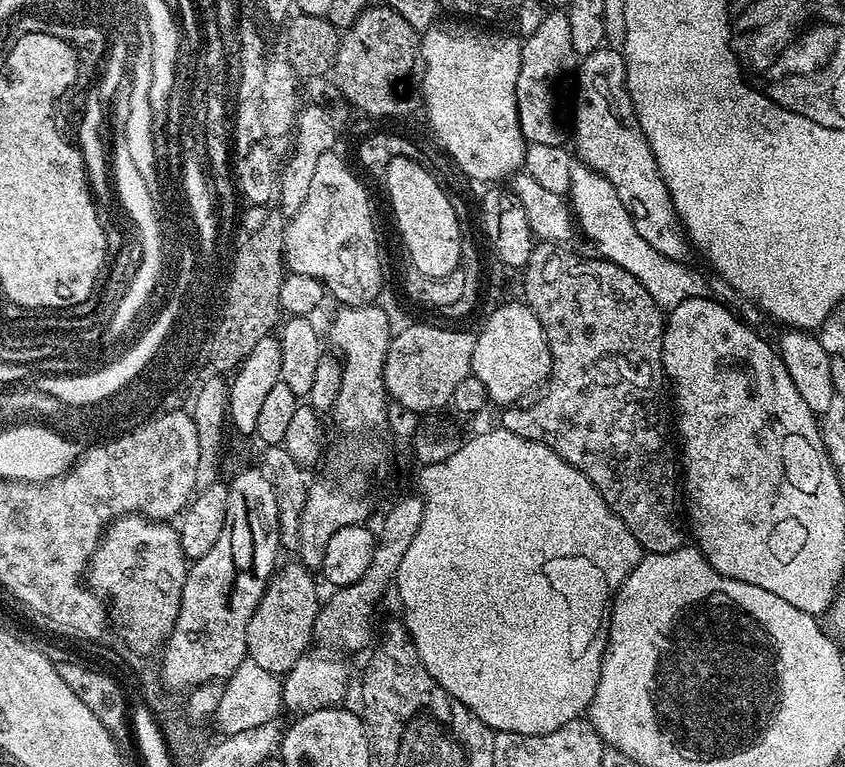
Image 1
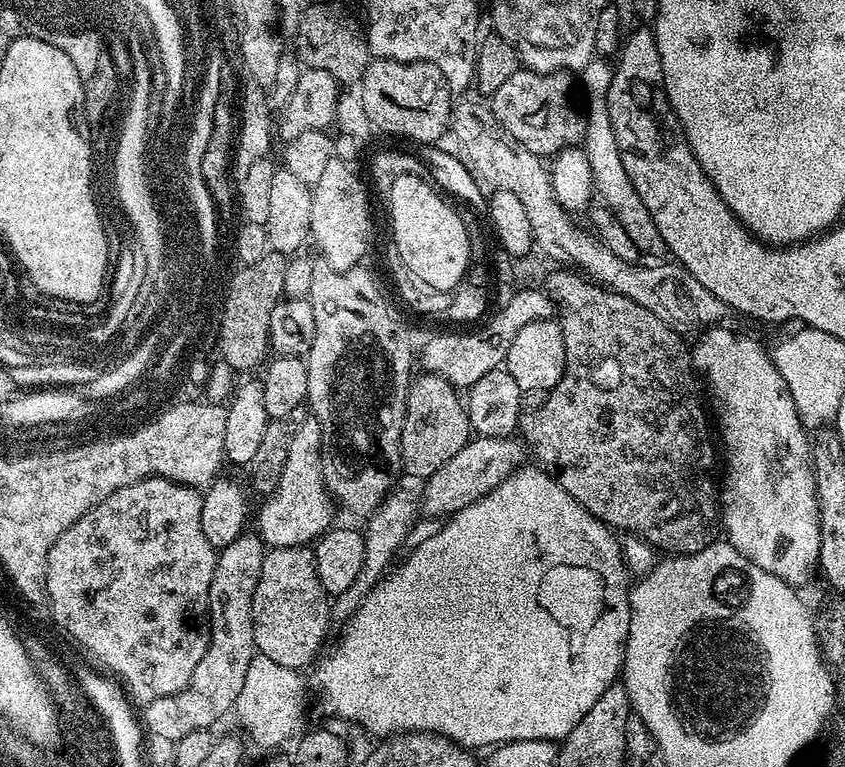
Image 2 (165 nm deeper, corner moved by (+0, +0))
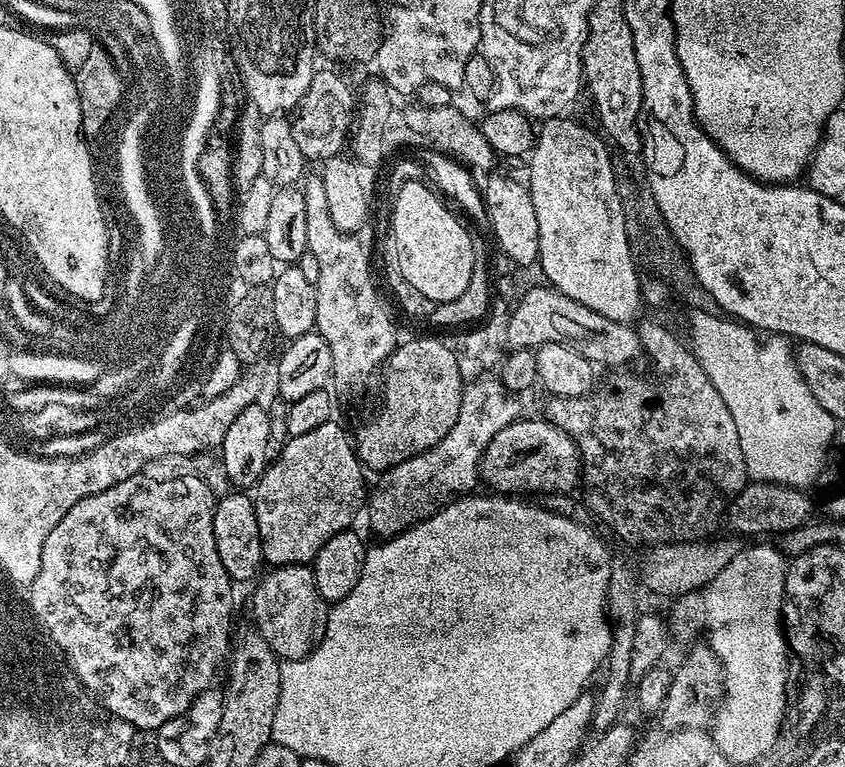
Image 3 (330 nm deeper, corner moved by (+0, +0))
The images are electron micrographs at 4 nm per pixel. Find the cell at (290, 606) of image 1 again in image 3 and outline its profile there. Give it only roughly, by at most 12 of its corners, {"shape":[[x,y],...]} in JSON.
{"shape":[[277,565],[253,623],[281,661],[308,656],[329,603],[309,565]]}

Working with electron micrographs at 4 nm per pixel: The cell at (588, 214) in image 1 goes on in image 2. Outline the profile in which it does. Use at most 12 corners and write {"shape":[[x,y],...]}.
{"shape":[[594,58],[588,95],[582,147],[595,195],[645,257],[664,239],[638,198],[608,117],[613,65]]}

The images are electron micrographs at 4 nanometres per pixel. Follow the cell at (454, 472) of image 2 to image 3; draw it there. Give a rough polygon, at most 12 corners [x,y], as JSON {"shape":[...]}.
{"shape":[[518,418],[488,444],[479,475],[500,494],[571,493],[576,443]]}

